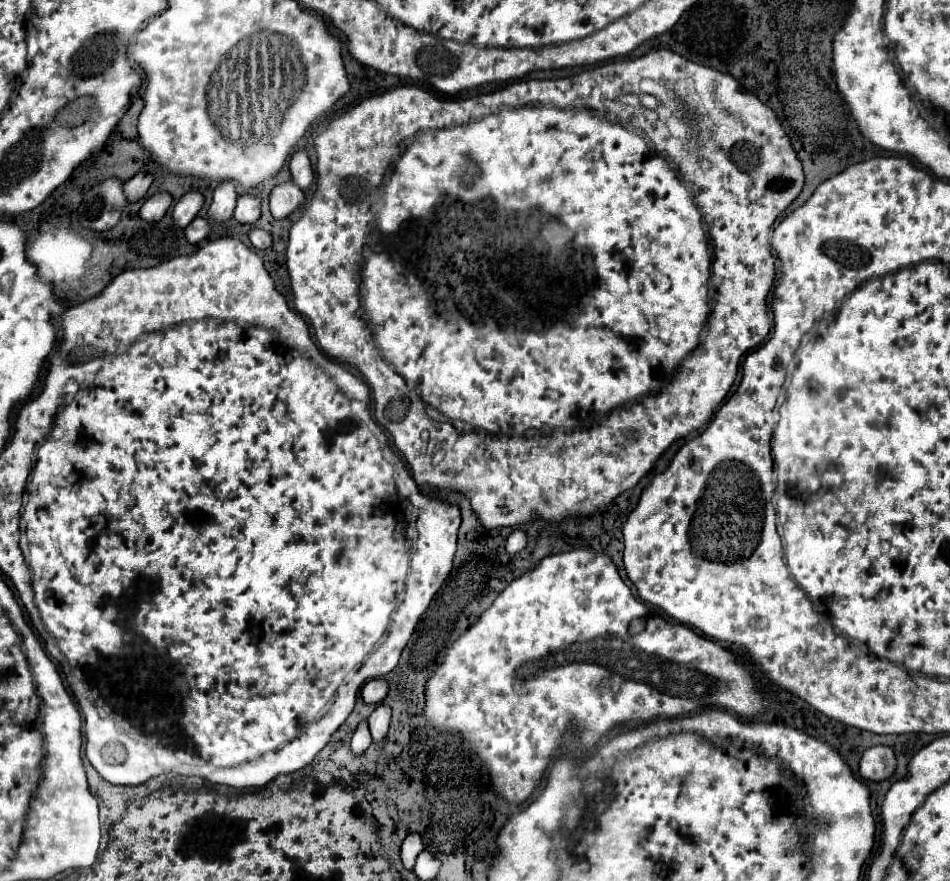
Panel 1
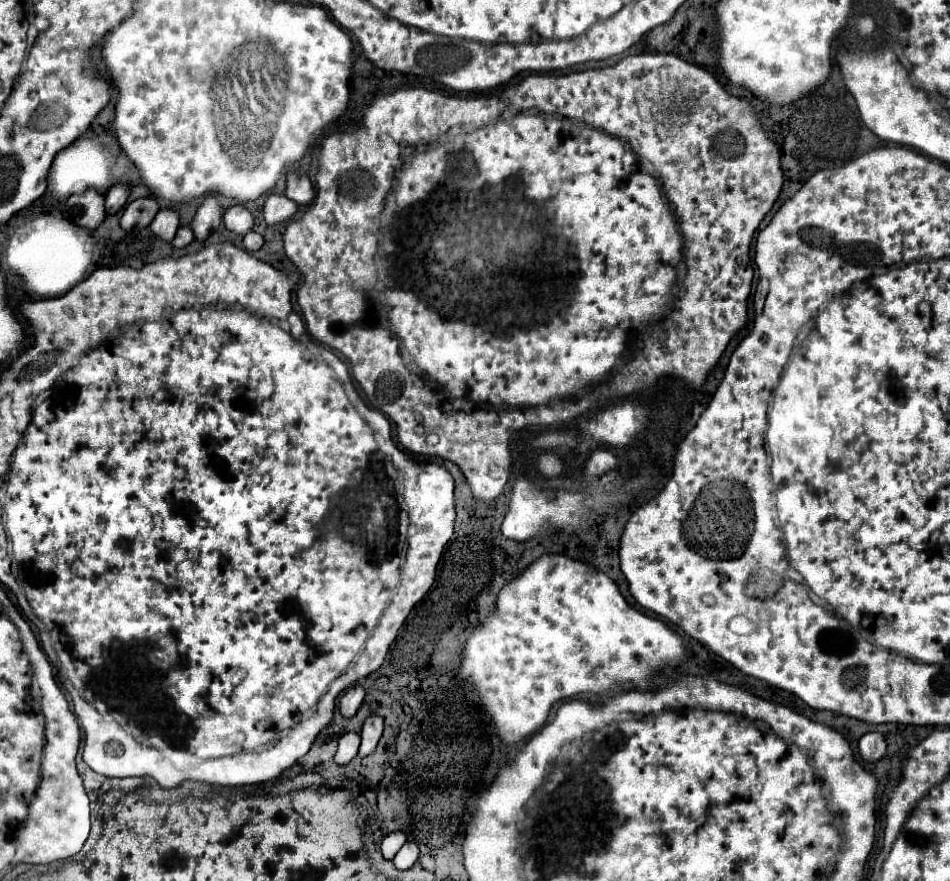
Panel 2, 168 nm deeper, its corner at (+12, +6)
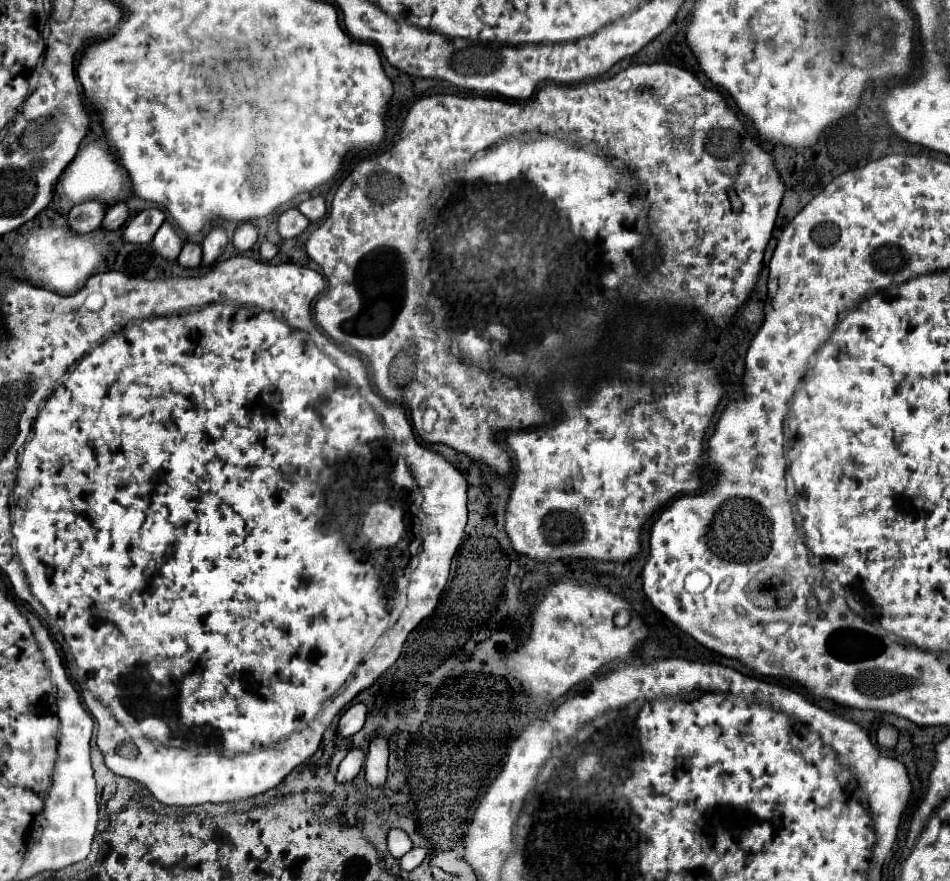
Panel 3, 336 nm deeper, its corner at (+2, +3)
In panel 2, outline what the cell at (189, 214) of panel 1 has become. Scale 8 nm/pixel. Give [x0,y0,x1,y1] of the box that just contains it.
[150,208,180,242]

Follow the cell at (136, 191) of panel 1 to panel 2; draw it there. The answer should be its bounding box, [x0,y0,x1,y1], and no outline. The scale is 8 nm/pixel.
[106,184,128,214]

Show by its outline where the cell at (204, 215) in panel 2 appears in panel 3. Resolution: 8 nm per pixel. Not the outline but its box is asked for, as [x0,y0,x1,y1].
[202,225,228,265]

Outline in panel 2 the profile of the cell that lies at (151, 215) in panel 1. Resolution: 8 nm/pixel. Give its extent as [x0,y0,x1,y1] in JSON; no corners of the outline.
[120,198,160,230]

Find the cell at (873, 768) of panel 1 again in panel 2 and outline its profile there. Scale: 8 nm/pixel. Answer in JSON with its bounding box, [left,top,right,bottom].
[858,732,886,762]

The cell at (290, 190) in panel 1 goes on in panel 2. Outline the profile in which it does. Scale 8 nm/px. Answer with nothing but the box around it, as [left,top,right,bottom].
[264,194,298,226]

